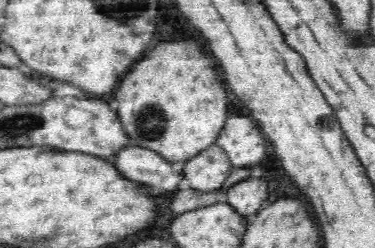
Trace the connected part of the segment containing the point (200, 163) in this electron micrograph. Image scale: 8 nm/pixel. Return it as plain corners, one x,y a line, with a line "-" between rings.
214,144
185,163
182,177
198,194
208,195
222,189
231,171
226,154

